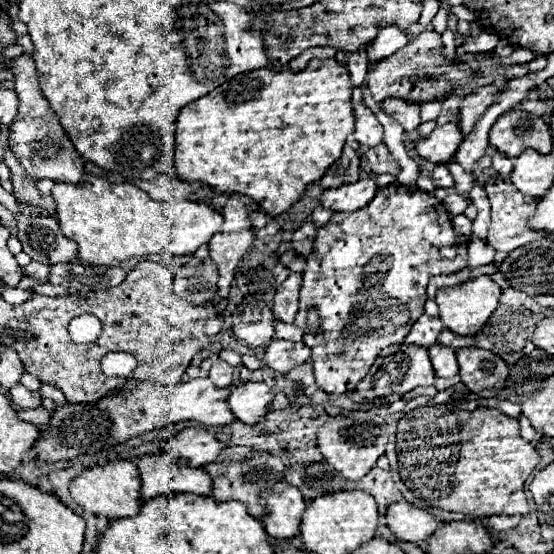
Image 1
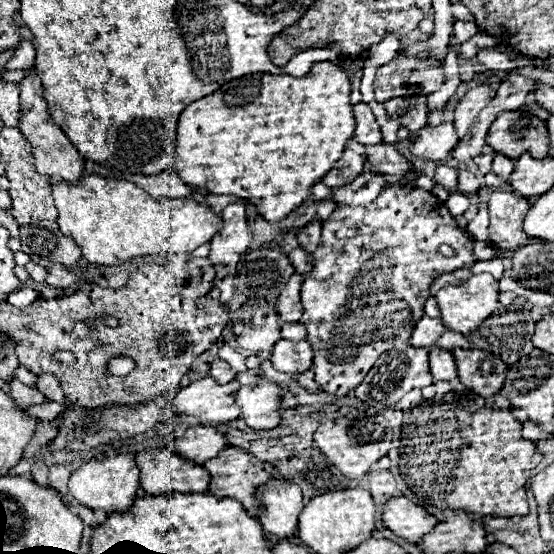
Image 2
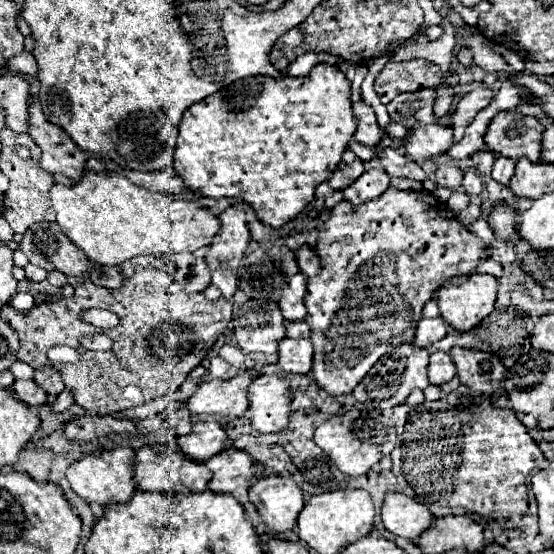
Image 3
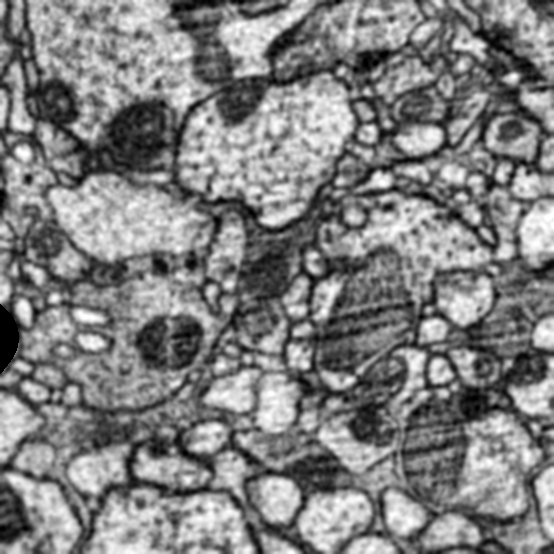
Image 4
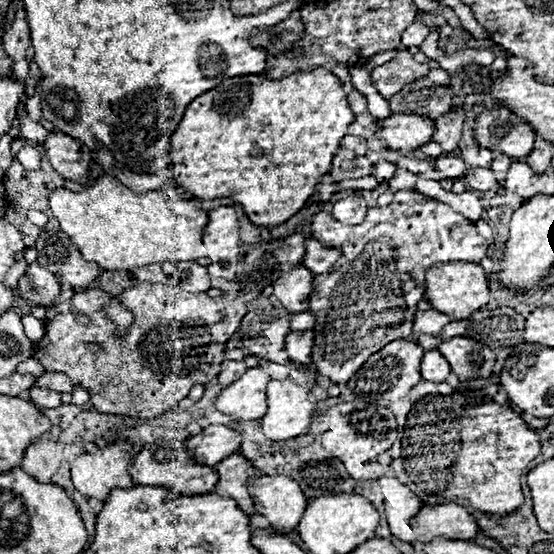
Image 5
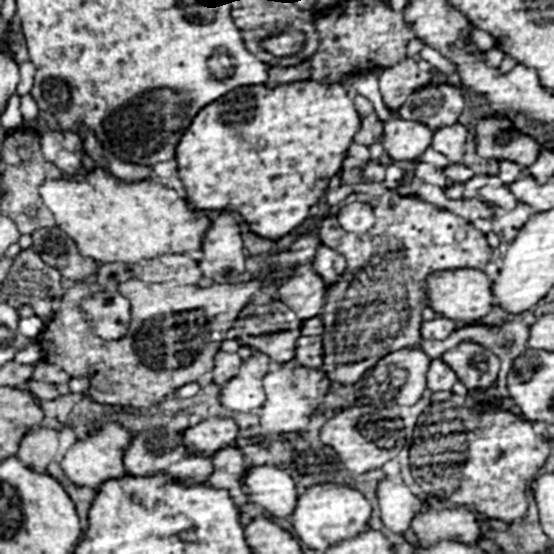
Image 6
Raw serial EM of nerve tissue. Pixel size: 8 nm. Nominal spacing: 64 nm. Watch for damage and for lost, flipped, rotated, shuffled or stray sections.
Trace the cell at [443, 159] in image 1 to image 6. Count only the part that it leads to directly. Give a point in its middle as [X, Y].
[404, 141]

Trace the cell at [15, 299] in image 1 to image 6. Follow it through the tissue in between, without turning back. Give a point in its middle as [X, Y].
[31, 328]

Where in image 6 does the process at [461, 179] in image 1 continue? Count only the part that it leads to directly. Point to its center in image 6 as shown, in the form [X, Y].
[495, 193]

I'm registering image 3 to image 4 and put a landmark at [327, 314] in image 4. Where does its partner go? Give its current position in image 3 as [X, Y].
[327, 314]

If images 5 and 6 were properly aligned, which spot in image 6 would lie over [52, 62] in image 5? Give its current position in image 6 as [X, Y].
[47, 55]

